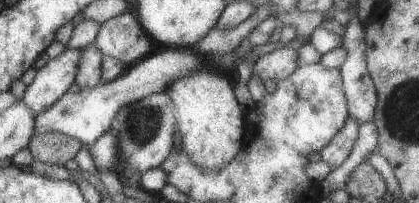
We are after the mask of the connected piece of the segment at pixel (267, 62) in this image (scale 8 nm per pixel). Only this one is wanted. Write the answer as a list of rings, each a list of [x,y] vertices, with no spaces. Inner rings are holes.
[[[284,47],[258,57],[253,74],[260,76],[264,82],[267,79],[278,82],[291,76],[298,68],[298,50]]]

